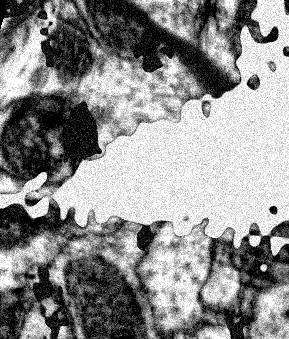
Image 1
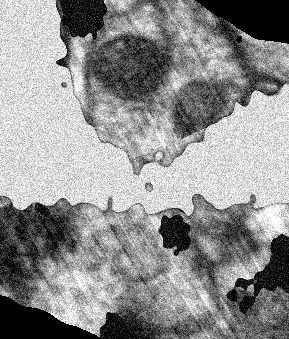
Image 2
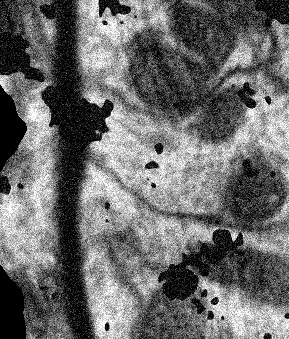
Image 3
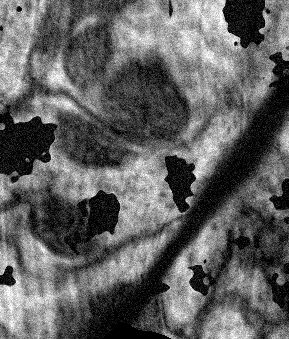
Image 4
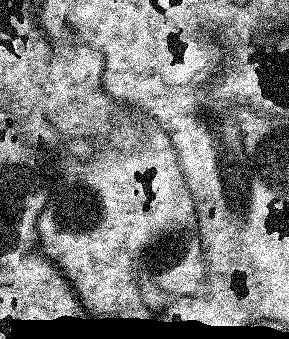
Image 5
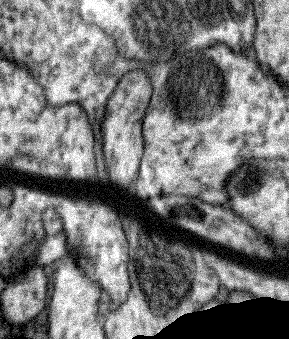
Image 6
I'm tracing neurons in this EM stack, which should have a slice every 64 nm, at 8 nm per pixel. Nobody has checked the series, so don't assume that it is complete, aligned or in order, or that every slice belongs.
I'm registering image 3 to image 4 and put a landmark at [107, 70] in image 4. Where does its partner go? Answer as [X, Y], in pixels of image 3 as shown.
[184, 47]

